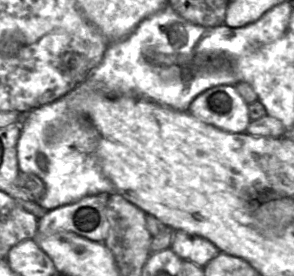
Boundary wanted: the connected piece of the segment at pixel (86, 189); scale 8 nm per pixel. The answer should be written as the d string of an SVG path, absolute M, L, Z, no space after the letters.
M60 98L24 114L20 127L17 143L19 171L35 174L46 187L38 205L51 211L85 196L114 192L113 183L103 174L97 157L98 130L87 118L72 111L66 99Z

